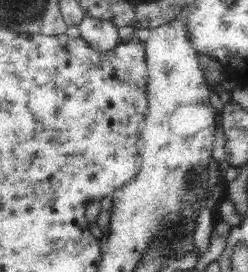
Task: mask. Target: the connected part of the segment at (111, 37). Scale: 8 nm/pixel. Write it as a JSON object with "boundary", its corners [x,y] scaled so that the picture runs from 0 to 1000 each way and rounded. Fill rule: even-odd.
{"boundary":[[[339,59],[315,88],[327,136],[347,147],[363,176],[379,176],[423,202],[444,195],[484,151],[476,99],[448,74],[419,74],[371,59]]]}

